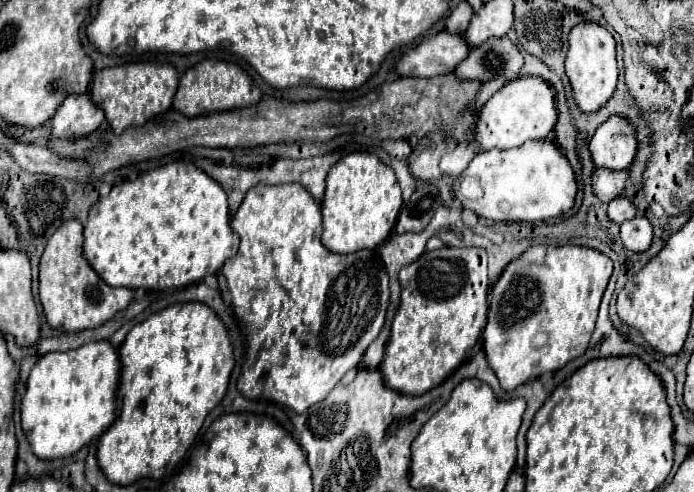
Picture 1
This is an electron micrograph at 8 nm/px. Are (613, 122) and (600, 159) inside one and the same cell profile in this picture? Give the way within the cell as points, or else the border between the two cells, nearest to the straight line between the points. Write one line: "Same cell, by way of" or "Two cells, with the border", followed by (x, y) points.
Same cell, by way of (601, 152)

